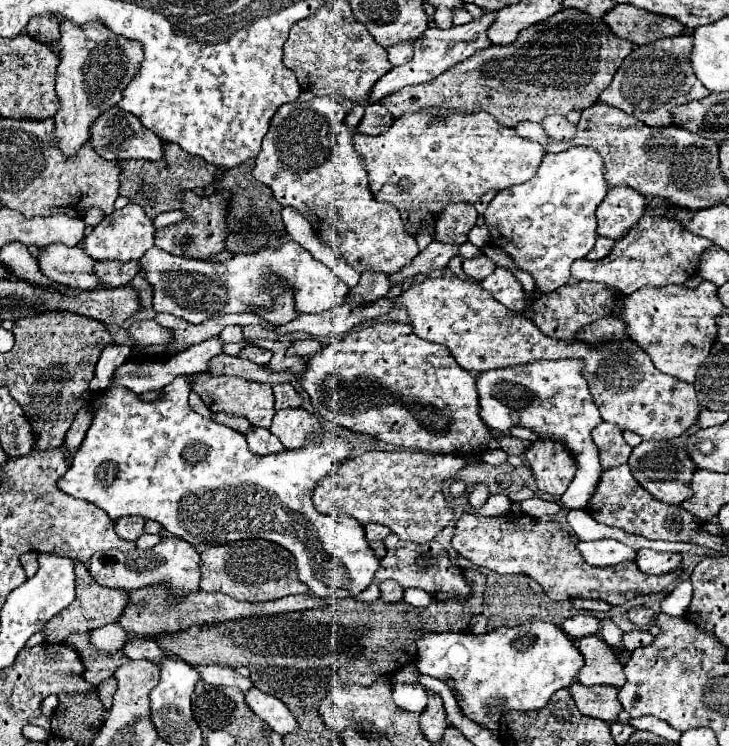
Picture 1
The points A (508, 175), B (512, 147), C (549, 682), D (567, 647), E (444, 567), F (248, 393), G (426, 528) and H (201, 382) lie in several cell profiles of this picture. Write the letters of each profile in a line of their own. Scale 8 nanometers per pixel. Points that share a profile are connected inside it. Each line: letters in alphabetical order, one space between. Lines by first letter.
A B
C D
E
F H
G

